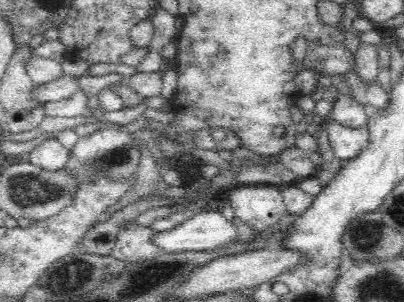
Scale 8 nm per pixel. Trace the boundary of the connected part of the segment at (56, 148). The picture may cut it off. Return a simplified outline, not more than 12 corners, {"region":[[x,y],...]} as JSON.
{"region":[[44,136],[30,153],[30,163],[60,171],[69,157],[55,136]]}

